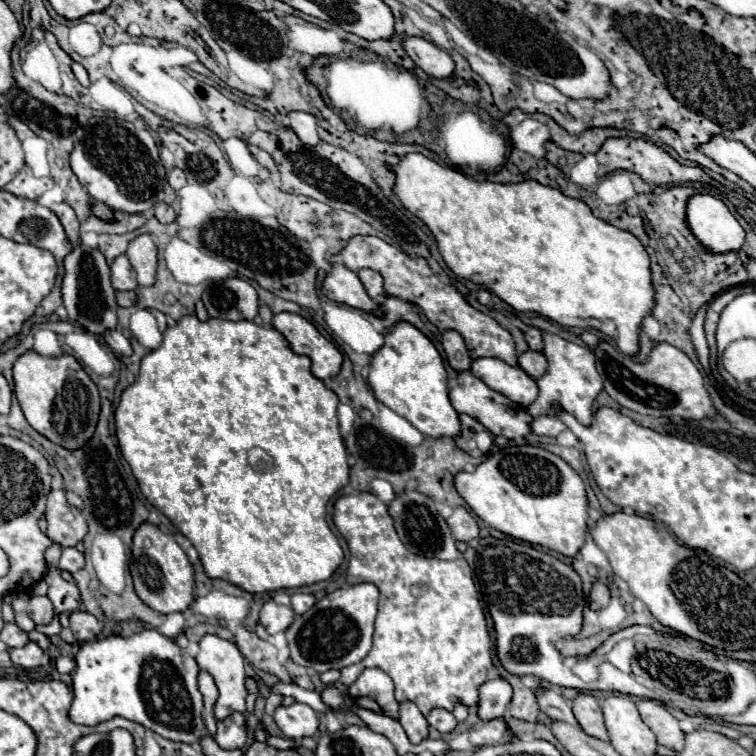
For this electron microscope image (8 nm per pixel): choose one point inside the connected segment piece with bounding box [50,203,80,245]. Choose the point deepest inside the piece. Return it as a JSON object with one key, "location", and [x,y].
{"location":[65,213]}

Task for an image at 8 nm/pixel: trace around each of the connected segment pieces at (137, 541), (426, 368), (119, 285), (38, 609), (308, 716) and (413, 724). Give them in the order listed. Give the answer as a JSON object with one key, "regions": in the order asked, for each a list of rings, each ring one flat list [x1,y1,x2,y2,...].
{"regions":[[[150,523,140,525,140,531,136,531,134,535,130,573,138,597,158,613,168,615,176,611,186,611,194,601,194,569,186,553,180,549,172,535,162,533]],[[400,321,386,335,384,347,372,357,368,383,380,403,410,421,424,437,458,437,460,421,448,399,448,375,432,341,414,325]],[[120,255,112,261,110,265,110,281,116,291,134,291,138,287,136,283,136,273,126,259,126,255]],[[32,595,28,601,28,615,36,625,46,625,54,617,54,607,52,607,48,597]],[[294,703,290,707,278,707,274,711,274,721,278,729,294,741,300,741,302,737,310,737,318,731,318,715,308,705]],[[400,703,398,721,412,743,420,743,428,737,428,721,414,703]]]}

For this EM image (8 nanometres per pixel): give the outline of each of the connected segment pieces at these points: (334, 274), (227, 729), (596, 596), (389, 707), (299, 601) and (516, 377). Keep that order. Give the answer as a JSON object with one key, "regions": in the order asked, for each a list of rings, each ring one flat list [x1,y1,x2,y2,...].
{"regions":[[[344,265,332,267,328,277,324,279,322,291,330,301,336,301,336,303,342,303,342,305,348,305,354,309,362,309,362,311,372,313,376,317,382,317,380,303,376,303,374,299,368,297,358,275,348,271]],[[232,713,228,719,218,723,218,731,214,741,222,749,244,749,246,747,246,717,240,713]],[[594,583,592,585,592,591,590,591,590,597,588,597,588,603,590,603,590,609,598,611,602,607,606,607,610,603,610,591,608,591,608,585,604,583]],[[378,667,364,669,362,675,348,687,348,697,360,709,388,715,392,719,398,717,398,701,394,699,394,683]],[[294,593,292,595,292,609,296,615,302,615,304,611,308,611,308,607,312,607,316,603,314,595,308,593]],[[476,359,472,361,470,371,478,379,482,379,492,391,502,393,520,407,528,407,538,395,538,385,530,375,526,375,520,367,512,367,500,359]]]}

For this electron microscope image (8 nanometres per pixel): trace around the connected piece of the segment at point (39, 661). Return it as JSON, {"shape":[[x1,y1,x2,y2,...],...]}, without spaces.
{"shape":[[28,643,22,649,10,649,10,659,14,665,24,669,36,669,50,661,50,657,40,647,36,647,36,643]]}

